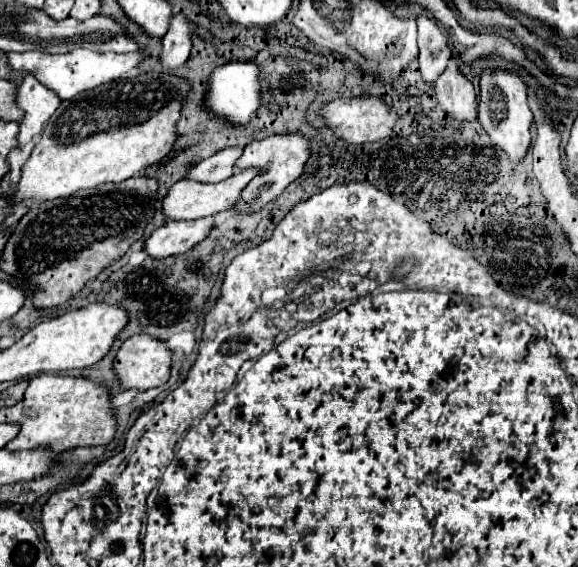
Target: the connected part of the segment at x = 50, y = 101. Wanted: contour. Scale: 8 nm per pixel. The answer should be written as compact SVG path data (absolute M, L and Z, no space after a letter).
M35 77L23 79L17 91L17 107L25 111L25 115L17 121L19 123L19 133L17 133L19 147L25 147L27 143L35 141L35 137L43 131L45 123L55 113L59 103L61 103L59 97L55 97L55 93L51 93L49 89L43 89L43 85L35 81Z

